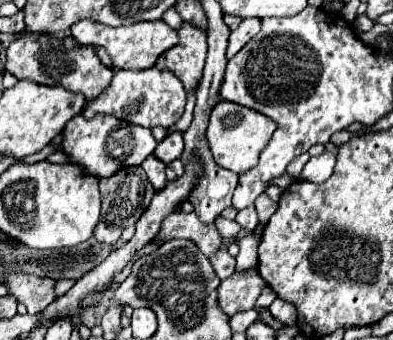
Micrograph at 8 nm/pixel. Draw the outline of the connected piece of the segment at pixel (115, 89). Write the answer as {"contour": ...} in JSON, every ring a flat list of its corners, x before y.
{"contour":[[152,66,148,70,118,70,110,82,110,86,92,102,86,104,84,116,92,118,94,112,102,114,112,114,120,120,140,124,144,128,170,128,174,126,180,116,184,114,186,106,186,90,180,78,168,70,160,70,158,66]]}

